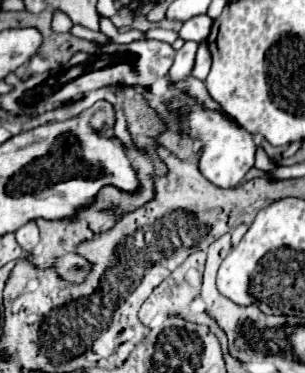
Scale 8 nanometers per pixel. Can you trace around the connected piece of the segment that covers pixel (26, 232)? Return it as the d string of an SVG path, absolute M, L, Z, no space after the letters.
M30 220L28 224L24 224L20 230L16 230L16 240L18 244L24 248L24 252L34 252L34 248L40 242L40 234L38 234L38 226L34 220Z

